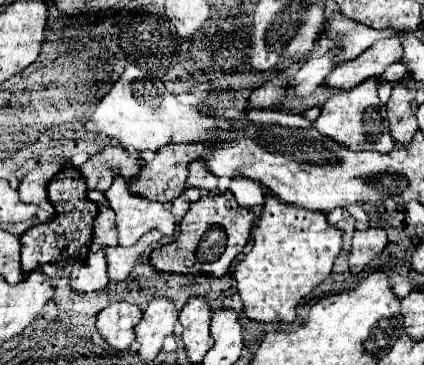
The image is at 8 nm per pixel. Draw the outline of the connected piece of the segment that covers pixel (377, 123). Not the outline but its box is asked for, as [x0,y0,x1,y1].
[315,79,393,153]

